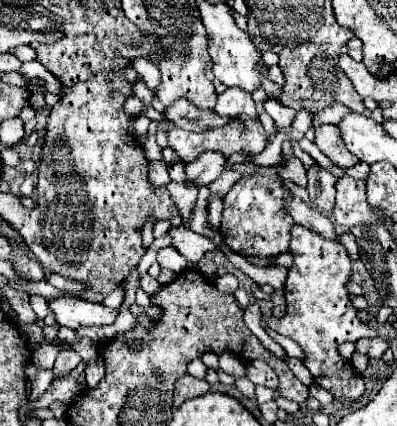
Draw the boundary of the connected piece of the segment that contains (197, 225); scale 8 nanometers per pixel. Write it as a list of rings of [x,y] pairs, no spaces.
[[[200,186],[198,191],[198,198],[191,214],[191,219],[184,225],[194,232],[211,238],[211,240],[215,242],[216,246],[219,246],[222,242],[221,233],[220,231],[215,232],[215,230],[211,230],[207,222],[209,205],[207,199],[209,197],[209,191],[205,186]]]

